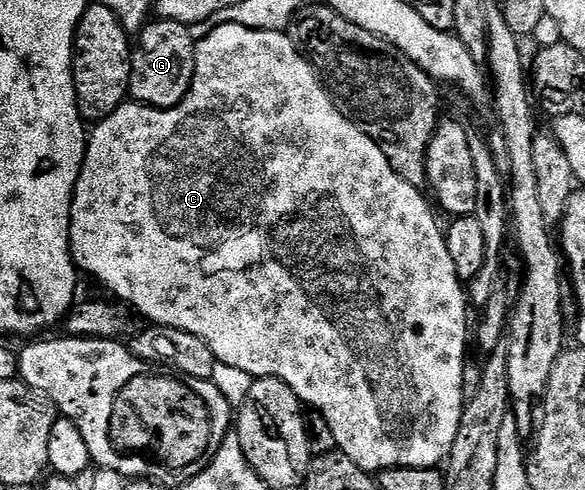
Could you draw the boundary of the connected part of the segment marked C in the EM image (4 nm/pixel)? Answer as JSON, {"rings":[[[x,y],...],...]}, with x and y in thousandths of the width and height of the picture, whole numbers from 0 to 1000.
{"rings":[[[390,47],[390,49],[379,49],[379,51],[378,51],[378,53],[376,53],[376,55],[369,55],[369,57],[366,57],[366,59],[364,59],[364,63],[362,63],[362,65],[359,65],[359,69],[357,69],[357,71],[356,71],[356,73],[352,73],[352,78],[350,78],[350,80],[345,80],[345,82],[342,82],[342,84],[337,84],[337,90],[335,90],[335,159],[333,159],[333,161],[332,161],[332,165],[330,165],[330,167],[328,167],[328,178],[326,178],[326,180],[325,180],[325,188],[323,188],[323,190],[321,190],[321,192],[320,192],[320,196],[318,196],[318,198],[316,198],[316,200],[315,200],[315,202],[313,202],[313,204],[311,204],[311,206],[308,206],[308,214],[304,214],[304,216],[294,216],[294,218],[292,218],[292,220],[291,220],[291,222],[289,222],[289,224],[270,224],[270,222],[267,222],[267,218],[263,218],[263,216],[248,216],[248,214],[244,214],[244,212],[241,212],[241,210],[238,210],[238,208],[234,208],[234,206],[231,206],[231,204],[219,204],[219,206],[214,206],[214,210],[212,210],[212,214],[209,214],[209,216],[205,216],[205,218],[203,218],[203,220],[202,220],[202,222],[200,222],[200,224],[198,224],[198,227],[197,227],[197,229],[195,229],[195,231],[193,231],[193,233],[190,233],[190,235],[188,235],[188,237],[181,237],[181,239],[179,239],[179,241],[176,241],[176,243],[174,243],[174,245],[173,245],[173,247],[171,247],[171,249],[166,249],[166,251],[162,251],[162,255],[159,255],[159,257],[157,257],[157,259],[156,259],[156,265],[154,265],[154,271],[152,271],[152,273],[150,273],[150,308],[149,308],[149,310],[145,310],[145,312],[144,312],[144,333],[142,333],[142,335],[140,335],[140,351],[138,351],[138,353],[137,353],[137,357],[135,357],[135,359],[133,359],[133,376],[132,376],[132,378],[130,378],[130,388],[128,388],[128,392],[126,392],[126,394],[125,394],[125,396],[123,396],[123,455],[121,455],[121,457],[120,457],[120,490],[121,490],[121,492],[123,492],[123,527],[125,527],[125,531],[128,531],[128,533],[130,533],[130,541],[132,541],[132,545],[135,545],[135,549],[137,549],[137,551],[138,551],[138,553],[142,553],[142,557],[144,557],[144,551],[145,551],[145,555],[147,555],[147,557],[150,557],[150,559],[152,559],[152,563],[154,563],[154,565],[157,565],[157,567],[166,567],[166,571],[168,571],[168,573],[171,573],[171,576],[173,576],[173,580],[174,580],[174,582],[178,582],[178,584],[179,584],[179,588],[181,588],[181,590],[185,590],[185,592],[186,592],[186,596],[188,596],[188,598],[191,598],[191,600],[186,600],[186,602],[191,602],[191,604],[197,604],[197,606],[198,606],[198,608],[200,608],[200,610],[203,610],[203,614],[205,614],[205,616],[207,616],[207,618],[212,618],[212,620],[219,620],[219,618],[222,618],[222,624],[224,624],[224,631],[226,631],[226,633],[227,633],[227,635],[231,635],[231,639],[232,639],[232,633],[234,633],[234,637],[236,637],[236,639],[239,639],[239,641],[241,641],[241,645],[243,645],[243,647],[246,647],[246,649],[255,649],[255,651],[253,651],[253,653],[251,653],[251,655],[253,655],[253,657],[255,657],[255,659],[260,659],[260,661],[265,661],[265,663],[270,663],[270,665],[296,665],[296,667],[297,667],[297,669],[311,669],[311,671],[313,671],[313,673],[316,673],[316,676],[318,676],[318,678],[325,678],[325,680],[326,680],[326,682],[330,682],[330,684],[332,684],[332,686],[338,686],[338,688],[340,688],[340,690],[344,690],[344,692],[345,692],[345,694],[352,694],[352,702],[359,702],[359,718],[366,718],[366,727],[368,727],[368,729],[369,729],[369,737],[371,737],[371,739],[378,739],[378,741],[379,741],[379,743],[393,743],[393,747],[395,747],[395,749],[402,749],[402,751],[410,751],[410,753],[412,753],[412,755],[415,755],[415,759],[424,759],[424,761],[427,761],[427,763],[431,763],[431,769],[434,769],[434,773],[439,773],[439,771],[474,771],[474,773],[475,773],[475,776],[482,776],[482,778],[484,778],[484,780],[485,780],[485,782],[489,782],[489,786],[491,786],[491,788],[494,788],[494,792],[497,792],[497,796],[499,796],[499,798],[503,798],[503,800],[504,800],[504,802],[506,802],[506,804],[508,804],[508,808],[509,808],[509,810],[511,810],[511,812],[513,812],[513,818],[515,818],[515,822],[518,822],[518,827],[520,827],[520,829],[521,829],[521,831],[526,831],[526,833],[532,833],[532,835],[533,835],[533,837],[535,837],[535,839],[540,839],[540,841],[544,841],[544,843],[549,843],[549,845],[550,845],[550,849],[554,849],[554,851],[556,851],[556,853],[557,853],[557,861],[559,861],[559,863],[561,863],[561,865],[564,865],[564,876],[566,876],[566,880],[568,880],[568,882],[571,882],[571,898],[573,898],[573,900],[574,900],[574,906],[576,906],[576,912],[578,912],[578,916],[579,916],[579,918],[581,918],[581,920],[585,920],[585,922],[586,922],[586,927],[590,927],[590,929],[591,929],[591,931],[598,931],[598,939],[605,939],[605,947],[612,947],[612,949],[614,949],[614,951],[615,951],[615,953],[617,953],[617,955],[621,955],[621,959],[626,959],[626,961],[631,961],[631,963],[648,963],[648,961],[653,961],[653,959],[665,959],[665,957],[667,957],[667,955],[735,955],[735,953],[737,953],[737,951],[744,951],[744,953],[750,953],[750,951],[752,951],[752,949],[754,949],[754,945],[757,945],[757,943],[759,943],[759,941],[761,941],[761,937],[764,937],[764,931],[766,931],[766,927],[768,927],[768,924],[769,924],[769,922],[771,922],[771,910],[773,910],[773,908],[774,908],[774,906],[776,906],[776,898],[778,898],[778,892],[779,892],[779,890],[781,890],[781,886],[783,886],[783,873],[785,873],[785,861],[786,861],[786,859],[788,859],[788,857],[790,857],[790,849],[791,849],[791,841],[793,841],[793,831],[795,831],[795,822],[797,822],[797,806],[795,806],[795,802],[793,802],[793,749],[795,749],[795,745],[797,745],[797,729],[795,729],[795,731],[793,731],[793,720],[797,720],[797,718],[798,718],[798,714],[800,714],[800,698],[802,698],[802,706],[803,706],[803,665],[802,665],[802,673],[800,673],[800,633],[802,633],[802,635],[803,635],[803,616],[802,616],[802,610],[800,610],[800,608],[798,608],[798,606],[797,606],[797,584],[795,584],[795,578],[791,578],[791,576],[788,576],[788,571],[786,571],[786,565],[785,565],[785,563],[783,563],[783,555],[776,555],[776,531],[769,531],[769,506],[762,506],[762,490],[761,490],[761,488],[759,488],[759,482],[761,482],[761,471],[759,471],[759,469],[757,469],[757,467],[756,467],[756,461],[750,461],[750,457],[749,457],[749,455],[745,455],[745,445],[744,445],[744,441],[742,441],[742,439],[738,439],[738,429],[737,429],[737,424],[735,424],[735,422],[732,422],[732,412],[730,412],[730,408],[728,408],[728,406],[725,406],[725,404],[723,404],[723,400],[721,400],[721,398],[718,398],[718,394],[721,394],[721,388],[720,388],[720,382],[715,382],[715,380],[704,380],[704,378],[703,378],[703,376],[701,376],[701,373],[699,373],[699,371],[696,371],[696,369],[694,369],[694,367],[687,367],[687,359],[680,359],[680,351],[674,351],[674,343],[667,343],[667,327],[660,327],[660,318],[658,318],[658,316],[656,316],[656,312],[655,312],[655,310],[653,310],[653,302],[651,302],[651,300],[650,300],[650,298],[648,298],[648,294],[646,294],[646,292],[643,292],[643,290],[641,290],[641,288],[639,288],[639,284],[636,284],[636,282],[634,282],[634,280],[632,280],[632,278],[626,278],[626,269],[619,269],[619,261],[617,261],[617,259],[615,259],[615,257],[610,257],[610,255],[609,255],[609,251],[607,251],[607,249],[602,249],[602,247],[600,247],[600,245],[598,245],[598,243],[597,243],[597,241],[595,241],[595,239],[593,239],[593,237],[591,237],[591,235],[590,235],[590,233],[586,233],[586,231],[585,231],[585,229],[583,229],[583,227],[581,227],[581,224],[579,224],[579,222],[578,222],[578,218],[576,218],[576,216],[574,216],[574,208],[573,208],[573,204],[569,204],[569,202],[568,202],[568,194],[566,194],[566,192],[562,192],[562,190],[561,190],[561,186],[559,186],[559,182],[557,182],[557,178],[556,178],[556,173],[554,173],[554,169],[552,169],[552,167],[549,167],[549,163],[547,163],[547,153],[545,153],[545,151],[542,151],[542,149],[540,149],[540,145],[538,145],[538,143],[535,143],[535,141],[533,141],[533,129],[532,129],[532,127],[528,127],[528,124],[526,124],[526,120],[525,120],[525,118],[521,118],[521,116],[520,116],[520,112],[518,112],[518,110],[515,110],[515,108],[513,108],[513,98],[511,98],[511,94],[508,94],[508,92],[506,92],[506,88],[504,88],[504,86],[501,86],[501,84],[499,84],[499,80],[497,80],[497,76],[494,76],[494,71],[492,71],[492,69],[491,69],[491,67],[485,67],[485,65],[484,65],[484,67],[479,67],[479,65],[475,65],[475,63],[441,63],[441,61],[436,61],[436,59],[434,59],[434,57],[424,57],[424,55],[415,55],[415,53],[414,53],[414,49],[407,49],[407,47]]]}

